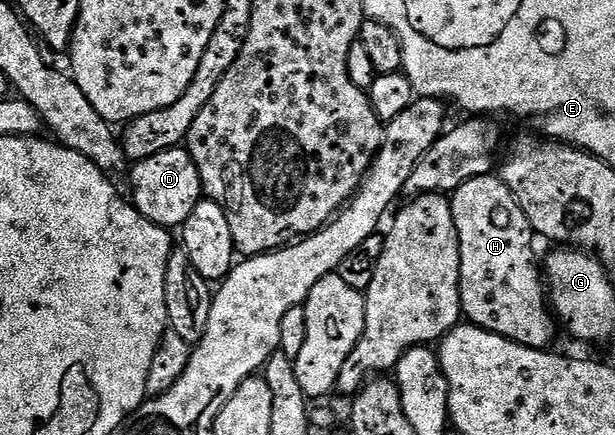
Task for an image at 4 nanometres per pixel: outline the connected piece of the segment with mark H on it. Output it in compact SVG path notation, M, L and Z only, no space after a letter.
M490 174L471 178L460 184L451 193L455 230L459 234L459 298L461 315L468 323L479 326L491 334L499 334L511 342L519 342L528 348L548 349L553 340L555 316L547 299L547 288L543 283L543 272L533 261L535 233L527 222L527 214L519 210L511 190L502 182L500 175Z

